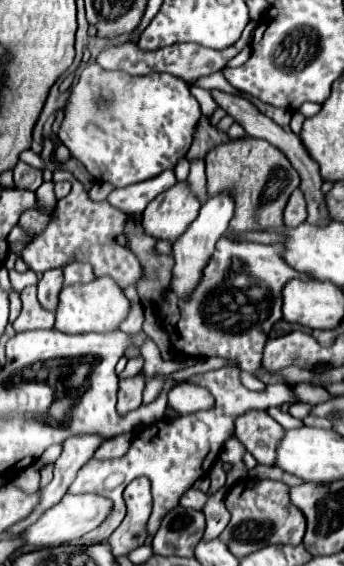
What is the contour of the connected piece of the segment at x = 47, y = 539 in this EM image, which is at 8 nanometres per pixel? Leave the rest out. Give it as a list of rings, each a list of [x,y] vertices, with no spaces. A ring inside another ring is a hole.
[[[88,493],[86,495],[64,495],[60,503],[44,511],[38,517],[38,521],[28,525],[20,533],[20,537],[24,539],[26,545],[34,545],[34,547],[58,547],[64,543],[76,543],[84,533],[98,527],[98,523],[102,523],[102,519],[108,513],[110,513],[110,501],[102,499],[100,495],[88,495]]]

